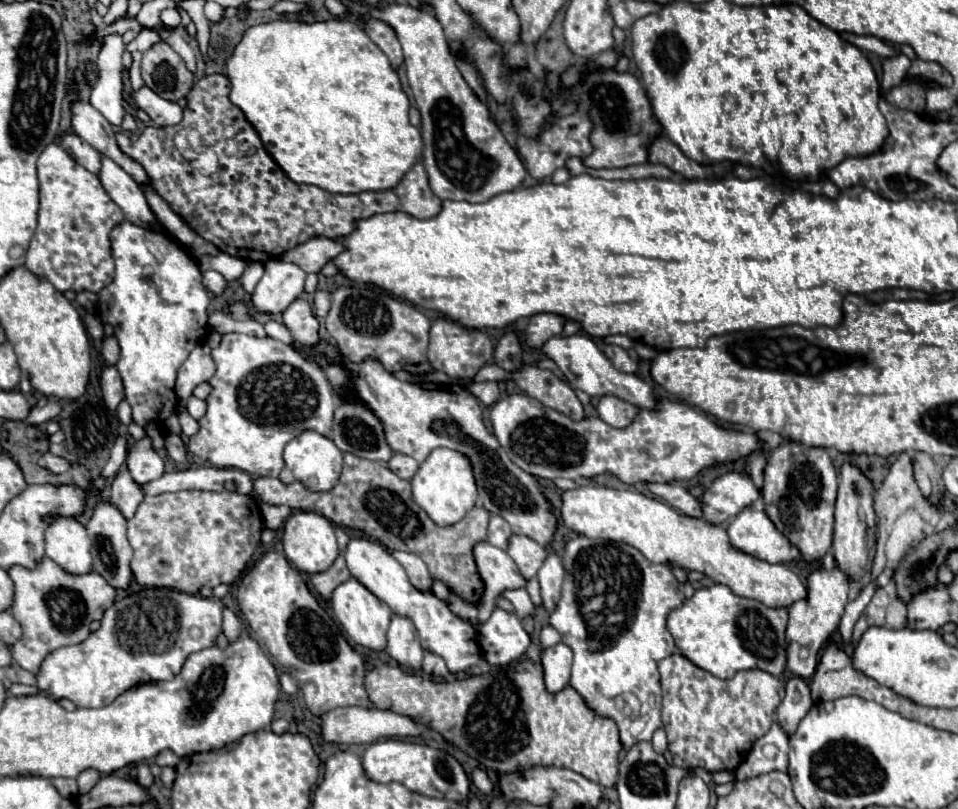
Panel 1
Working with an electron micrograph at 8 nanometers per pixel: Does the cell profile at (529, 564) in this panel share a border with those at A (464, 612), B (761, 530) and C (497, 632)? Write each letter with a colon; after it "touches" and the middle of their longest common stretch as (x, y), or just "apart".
A: apart
B: apart
C: apart

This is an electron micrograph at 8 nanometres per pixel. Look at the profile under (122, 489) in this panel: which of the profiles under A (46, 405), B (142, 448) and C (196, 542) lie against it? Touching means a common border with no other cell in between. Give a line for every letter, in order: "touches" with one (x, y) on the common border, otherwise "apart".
A: apart
B: touches (132, 477)
C: touches (136, 508)

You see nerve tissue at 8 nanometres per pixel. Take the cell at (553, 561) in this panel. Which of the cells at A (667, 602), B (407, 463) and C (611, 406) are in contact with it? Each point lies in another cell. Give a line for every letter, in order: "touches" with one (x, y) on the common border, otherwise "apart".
A: touches (561, 585)
B: apart
C: apart

